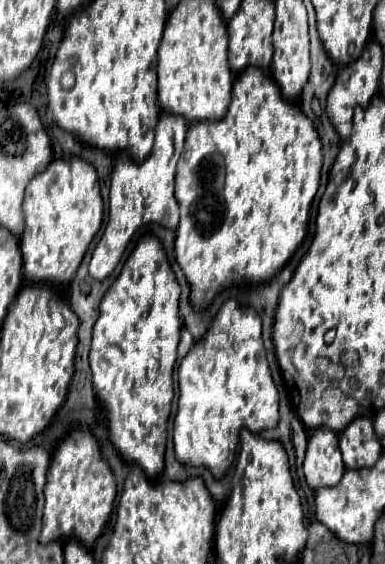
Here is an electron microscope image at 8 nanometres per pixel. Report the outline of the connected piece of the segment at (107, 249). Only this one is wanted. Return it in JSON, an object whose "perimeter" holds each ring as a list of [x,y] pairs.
{"perimeter":[[[161,113],[159,125],[155,129],[155,145],[143,163],[135,163],[129,157],[117,157],[111,173],[111,193],[109,193],[109,223],[103,237],[99,239],[93,259],[89,263],[89,273],[95,279],[105,279],[113,273],[121,261],[129,241],[135,231],[145,223],[159,223],[167,229],[177,229],[179,225],[179,203],[173,195],[175,167],[183,151],[183,141],[187,135],[187,121],[171,113]]]}

